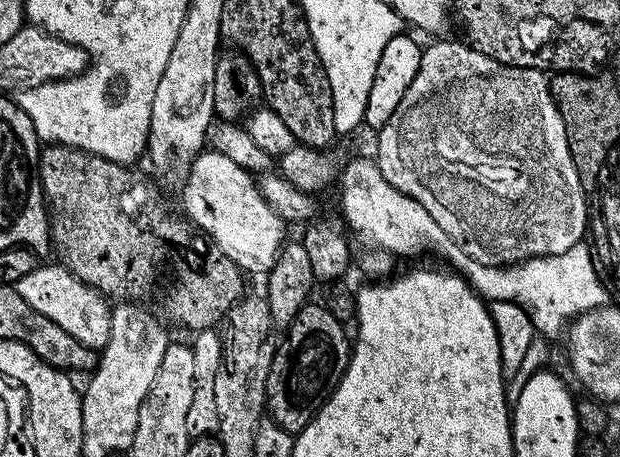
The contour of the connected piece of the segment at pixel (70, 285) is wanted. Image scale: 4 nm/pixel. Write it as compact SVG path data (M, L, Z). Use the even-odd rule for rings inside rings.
M38 265L27 277L16 283L19 297L35 309L35 313L43 313L55 325L63 328L63 333L71 333L75 341L83 341L83 345L100 349L107 345L111 337L111 321L113 313L110 300L106 299L94 287L88 287L79 277L75 277L64 265L45 267Z

